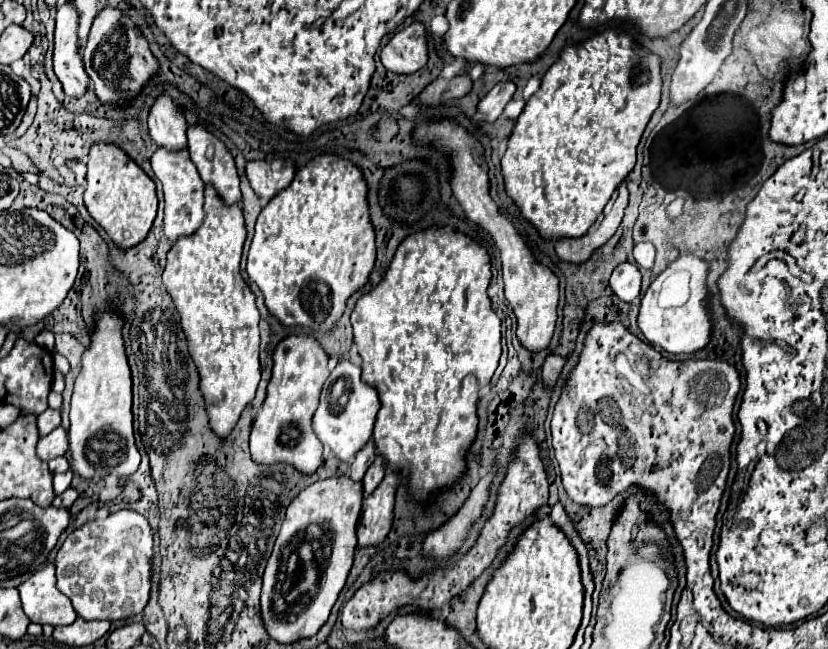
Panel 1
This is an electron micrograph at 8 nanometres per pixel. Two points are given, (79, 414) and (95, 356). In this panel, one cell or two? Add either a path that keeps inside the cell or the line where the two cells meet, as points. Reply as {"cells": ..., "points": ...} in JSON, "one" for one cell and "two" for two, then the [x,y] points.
{"cells":"one","points":[[91,388]]}

